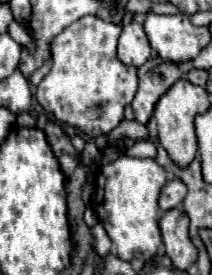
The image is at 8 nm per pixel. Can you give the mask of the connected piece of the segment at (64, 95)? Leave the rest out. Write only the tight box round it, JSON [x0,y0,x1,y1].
[36,17,136,137]

